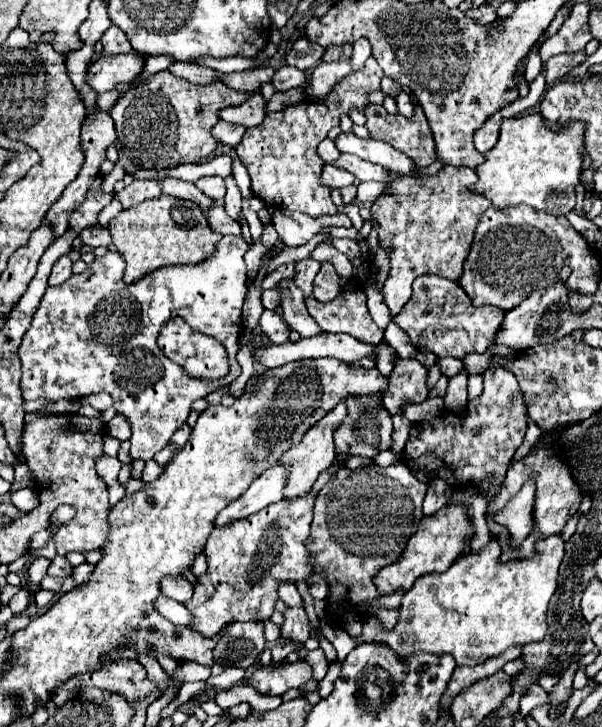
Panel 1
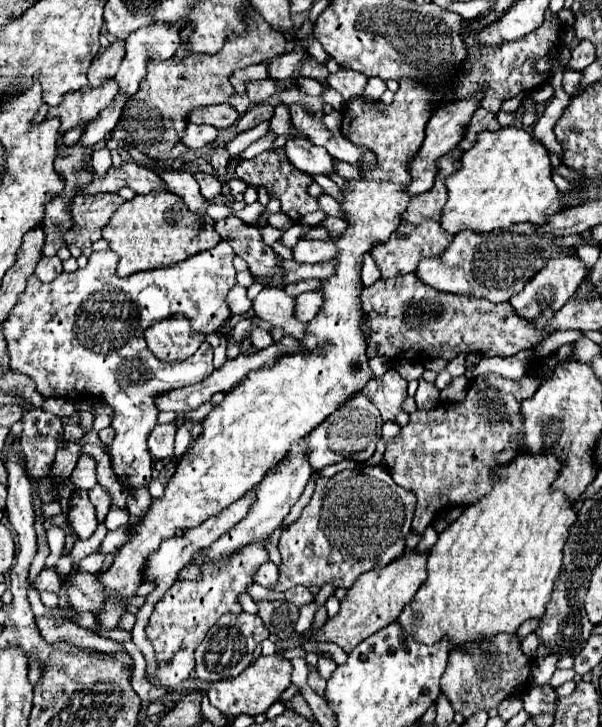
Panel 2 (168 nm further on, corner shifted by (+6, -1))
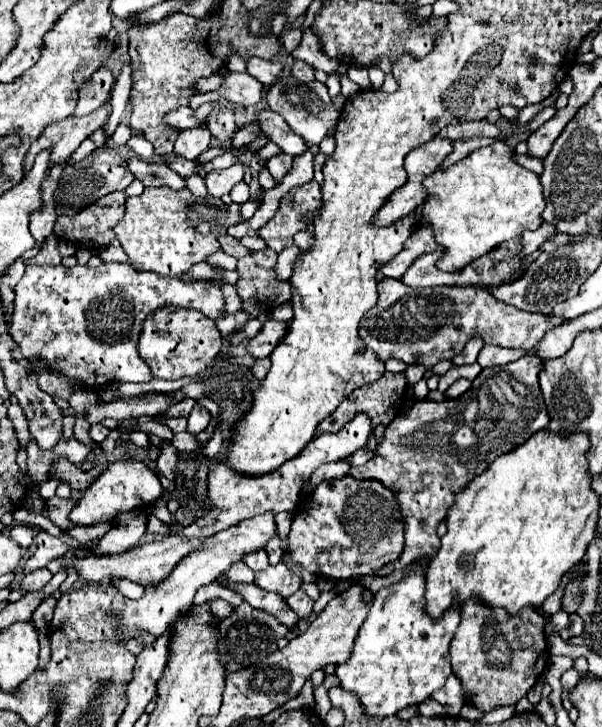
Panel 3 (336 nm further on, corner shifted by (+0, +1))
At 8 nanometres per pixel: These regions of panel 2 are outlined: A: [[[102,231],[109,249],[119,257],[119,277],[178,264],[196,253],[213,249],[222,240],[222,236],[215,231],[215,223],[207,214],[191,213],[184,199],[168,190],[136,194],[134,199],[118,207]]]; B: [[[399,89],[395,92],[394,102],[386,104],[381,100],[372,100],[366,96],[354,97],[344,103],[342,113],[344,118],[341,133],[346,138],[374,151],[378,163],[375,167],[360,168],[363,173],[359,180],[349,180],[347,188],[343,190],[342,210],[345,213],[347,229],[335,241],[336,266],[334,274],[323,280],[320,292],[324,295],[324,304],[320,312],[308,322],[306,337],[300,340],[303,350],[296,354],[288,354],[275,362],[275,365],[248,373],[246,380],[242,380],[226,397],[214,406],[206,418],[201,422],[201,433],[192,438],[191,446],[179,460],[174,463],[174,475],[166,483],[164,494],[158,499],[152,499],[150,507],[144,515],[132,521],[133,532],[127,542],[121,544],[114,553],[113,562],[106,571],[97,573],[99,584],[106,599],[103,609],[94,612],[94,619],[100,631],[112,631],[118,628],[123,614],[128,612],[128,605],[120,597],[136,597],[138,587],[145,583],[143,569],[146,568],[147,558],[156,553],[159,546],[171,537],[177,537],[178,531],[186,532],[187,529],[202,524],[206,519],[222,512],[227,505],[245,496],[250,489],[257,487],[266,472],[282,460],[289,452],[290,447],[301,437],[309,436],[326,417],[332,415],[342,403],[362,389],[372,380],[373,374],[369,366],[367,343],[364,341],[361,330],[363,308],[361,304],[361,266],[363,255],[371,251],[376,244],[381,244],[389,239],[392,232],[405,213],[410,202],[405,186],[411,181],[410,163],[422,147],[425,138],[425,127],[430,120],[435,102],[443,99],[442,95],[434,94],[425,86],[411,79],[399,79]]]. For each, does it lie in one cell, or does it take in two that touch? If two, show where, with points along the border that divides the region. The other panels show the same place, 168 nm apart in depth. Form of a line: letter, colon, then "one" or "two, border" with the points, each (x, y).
A: one
B: one

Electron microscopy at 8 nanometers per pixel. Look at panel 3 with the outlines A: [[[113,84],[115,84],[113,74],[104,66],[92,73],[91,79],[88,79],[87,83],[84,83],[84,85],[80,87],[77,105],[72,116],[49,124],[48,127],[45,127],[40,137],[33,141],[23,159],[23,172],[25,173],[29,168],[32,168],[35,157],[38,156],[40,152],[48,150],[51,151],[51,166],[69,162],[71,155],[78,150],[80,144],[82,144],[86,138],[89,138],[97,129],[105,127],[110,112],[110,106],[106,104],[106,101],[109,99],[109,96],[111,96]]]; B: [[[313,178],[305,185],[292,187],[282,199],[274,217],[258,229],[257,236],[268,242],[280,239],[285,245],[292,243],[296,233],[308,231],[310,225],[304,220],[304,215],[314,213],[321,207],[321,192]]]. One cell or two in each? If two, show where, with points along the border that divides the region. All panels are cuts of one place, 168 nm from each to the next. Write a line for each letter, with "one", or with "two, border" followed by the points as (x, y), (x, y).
A: two, border (105, 104), (85, 115), (72, 116)
B: one

